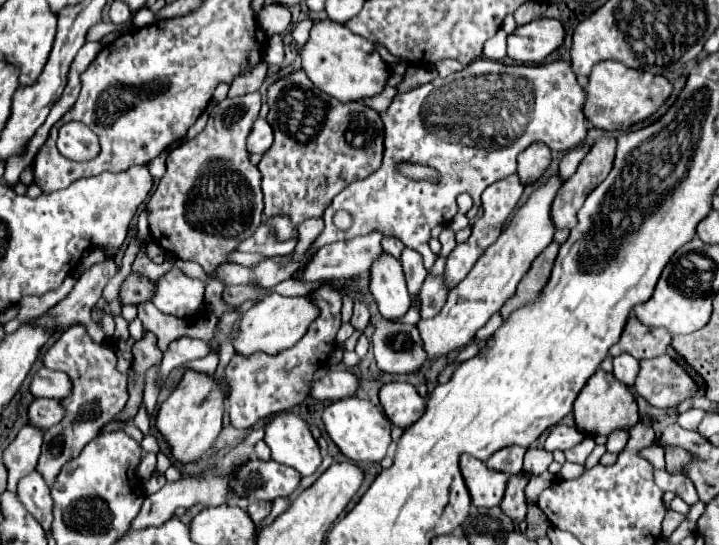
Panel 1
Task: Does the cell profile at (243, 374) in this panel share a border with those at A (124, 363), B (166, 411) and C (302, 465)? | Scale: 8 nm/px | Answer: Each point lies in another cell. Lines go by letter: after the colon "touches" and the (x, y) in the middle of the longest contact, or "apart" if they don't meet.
A: apart
B: touches (227, 393)
C: touches (281, 412)

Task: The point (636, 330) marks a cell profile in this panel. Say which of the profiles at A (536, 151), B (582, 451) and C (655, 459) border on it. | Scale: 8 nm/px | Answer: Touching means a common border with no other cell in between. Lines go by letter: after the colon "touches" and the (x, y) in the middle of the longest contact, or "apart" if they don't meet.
A: apart
B: apart
C: apart

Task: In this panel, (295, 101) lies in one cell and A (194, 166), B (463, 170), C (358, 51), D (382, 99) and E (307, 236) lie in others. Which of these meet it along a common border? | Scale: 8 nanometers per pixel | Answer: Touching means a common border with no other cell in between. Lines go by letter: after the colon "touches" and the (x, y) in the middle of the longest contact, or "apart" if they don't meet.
A: touches (261, 190)
B: touches (370, 173)
C: touches (325, 92)
D: touches (370, 107)
E: touches (309, 218)

